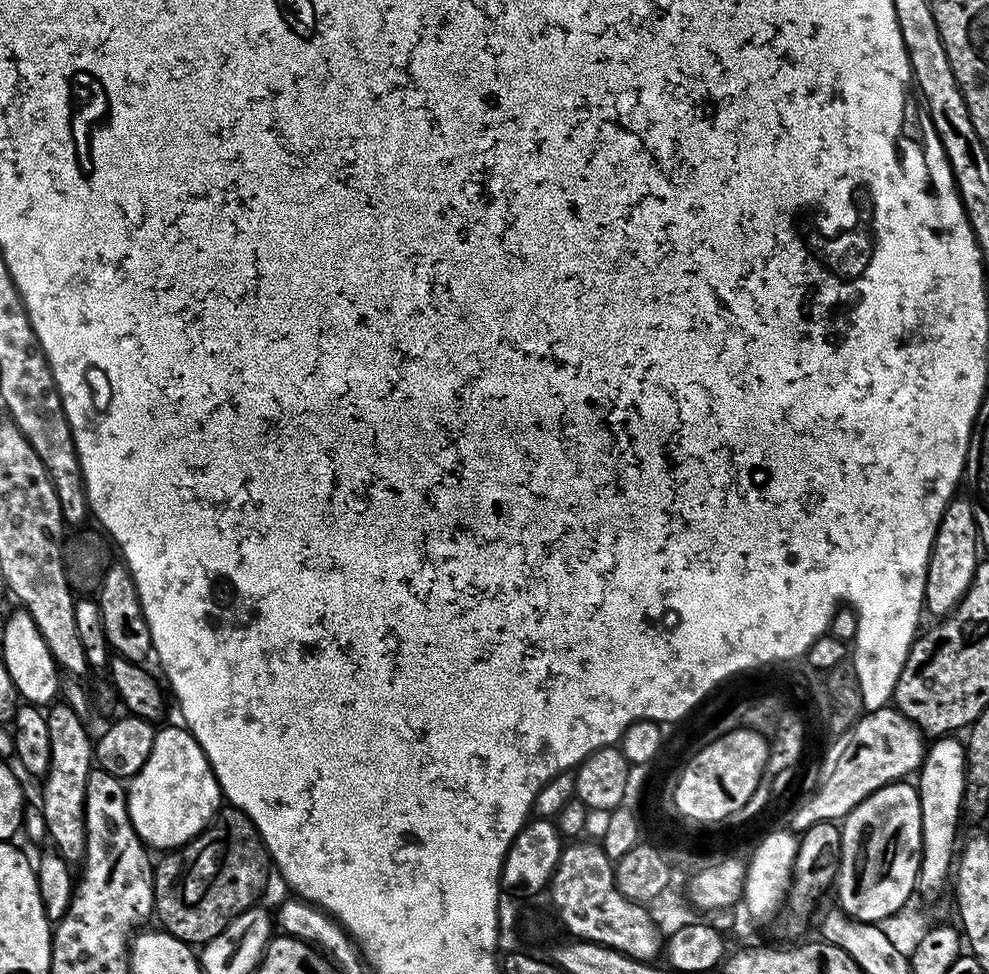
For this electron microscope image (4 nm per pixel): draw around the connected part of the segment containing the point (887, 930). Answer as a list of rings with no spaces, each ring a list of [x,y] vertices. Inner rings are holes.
[[[943,736],[943,737],[939,737],[938,739],[935,739],[932,742],[933,745],[931,746],[930,750],[926,754],[926,758],[924,760],[925,762],[924,764],[924,792],[922,788],[922,815],[924,817],[924,851],[921,855],[919,872],[917,874],[917,878],[915,880],[915,884],[913,886],[912,892],[908,894],[908,898],[906,898],[906,900],[901,904],[900,908],[898,908],[896,912],[892,913],[892,915],[888,915],[884,919],[880,919],[877,921],[877,926],[880,929],[880,931],[886,934],[886,938],[889,939],[890,944],[892,946],[897,947],[898,950],[912,949],[917,944],[917,942],[919,942],[919,940],[924,937],[926,932],[928,932],[930,929],[934,928],[935,926],[943,925],[949,919],[947,918],[949,914],[952,914],[954,910],[953,903],[951,901],[949,901],[948,903],[947,900],[944,898],[943,886],[944,886],[944,880],[946,878],[946,874],[949,868],[950,868],[950,871],[952,868],[952,862],[950,866],[950,856],[952,854],[952,842],[954,840],[954,832],[956,830],[956,822],[958,820],[958,814],[960,815],[960,811],[963,805],[964,786],[965,786],[966,779],[968,776],[968,774],[965,774],[966,758],[968,759],[968,754],[967,754],[966,748],[963,748],[961,742],[956,740],[956,738],[957,737],[954,737],[954,736]]]

